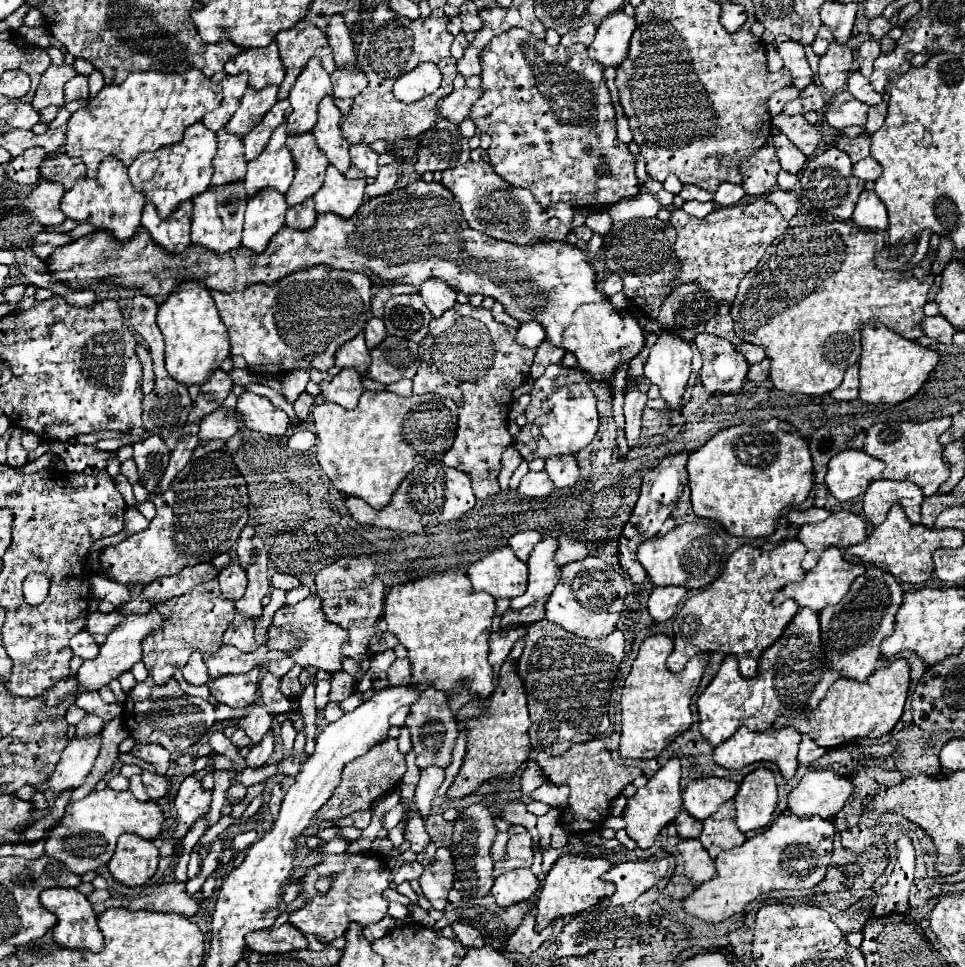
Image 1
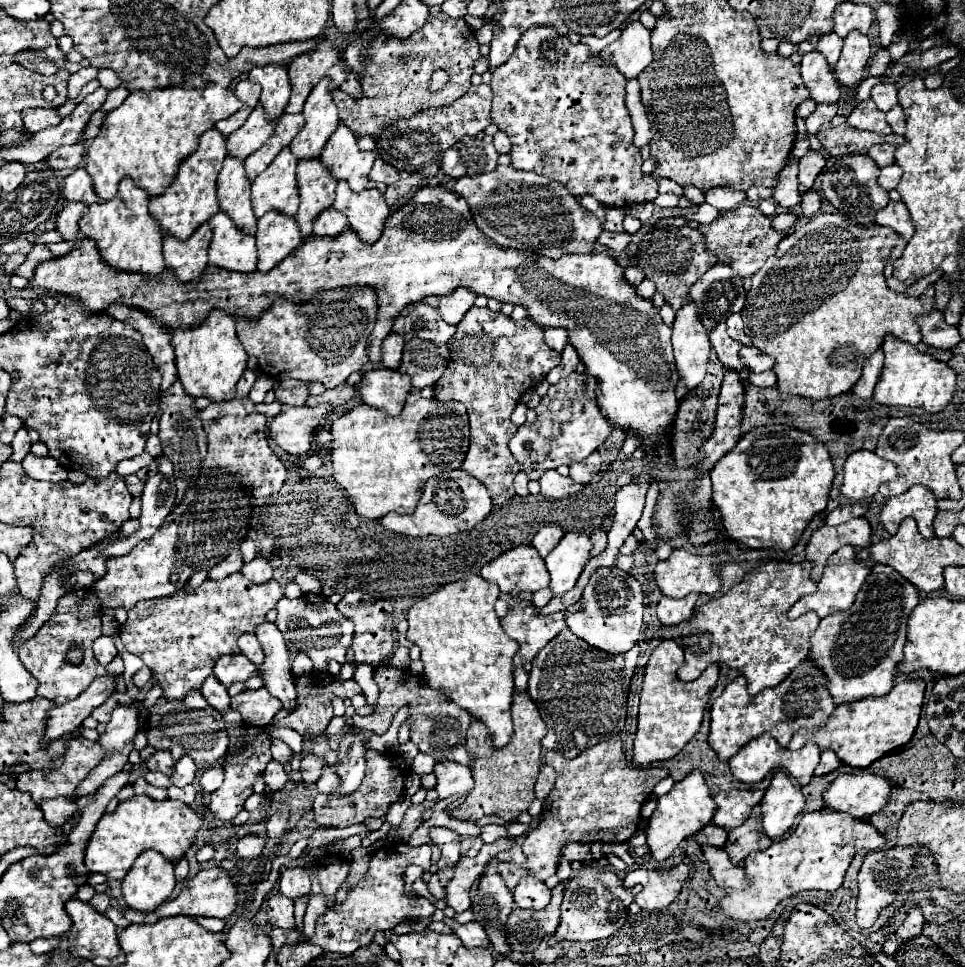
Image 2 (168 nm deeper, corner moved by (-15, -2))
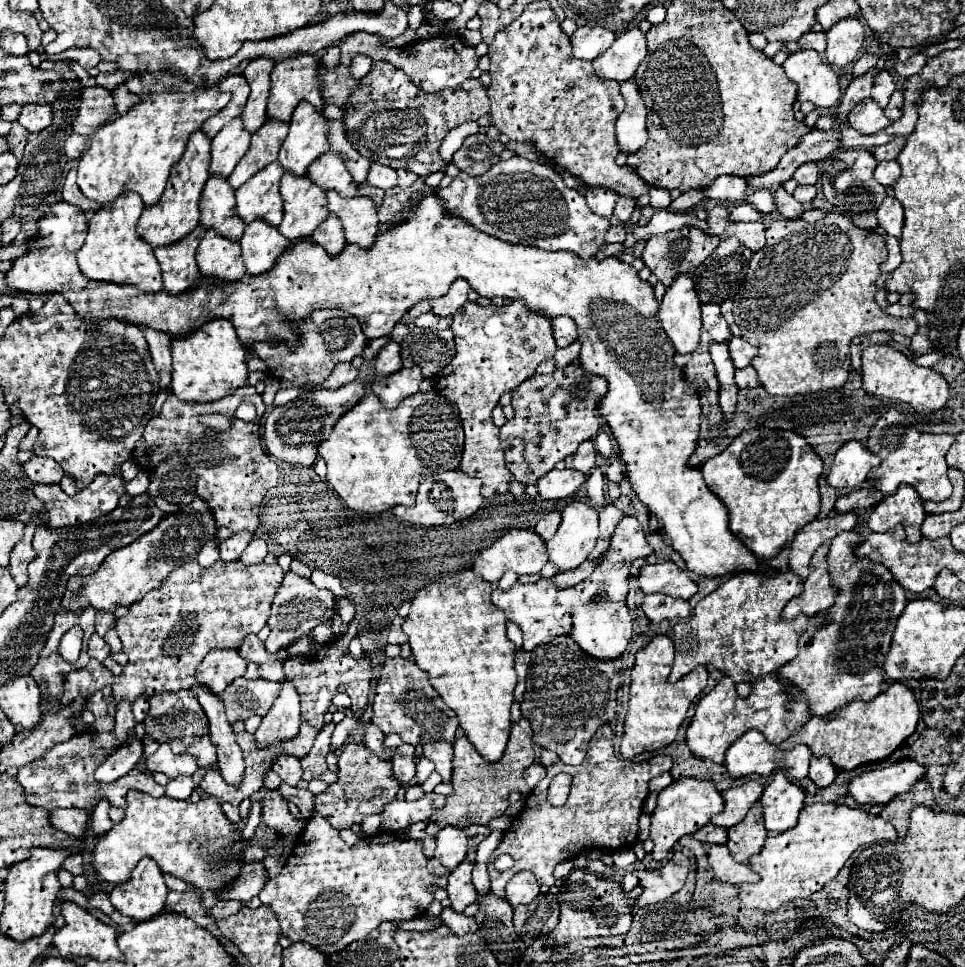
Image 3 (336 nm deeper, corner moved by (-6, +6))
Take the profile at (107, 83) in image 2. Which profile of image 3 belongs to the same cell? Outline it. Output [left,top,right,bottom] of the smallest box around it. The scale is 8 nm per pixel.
[97,71,131,91]

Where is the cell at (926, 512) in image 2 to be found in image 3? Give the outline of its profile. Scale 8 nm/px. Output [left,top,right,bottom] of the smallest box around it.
[869,485,927,543]

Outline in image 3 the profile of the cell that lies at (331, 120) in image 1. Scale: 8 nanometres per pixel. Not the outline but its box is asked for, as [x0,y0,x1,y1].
[307,151,357,199]

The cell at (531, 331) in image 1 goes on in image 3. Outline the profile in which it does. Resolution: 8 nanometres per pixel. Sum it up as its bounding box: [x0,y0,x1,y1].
[553,317,577,347]

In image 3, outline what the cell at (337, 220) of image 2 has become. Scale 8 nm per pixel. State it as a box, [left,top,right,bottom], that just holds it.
[313,217,345,257]

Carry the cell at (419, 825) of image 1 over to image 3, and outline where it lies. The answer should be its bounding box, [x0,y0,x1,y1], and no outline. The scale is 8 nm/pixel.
[435,827,467,871]

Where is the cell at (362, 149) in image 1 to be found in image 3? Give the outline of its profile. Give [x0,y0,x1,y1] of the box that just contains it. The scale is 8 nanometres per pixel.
[369,163,397,189]

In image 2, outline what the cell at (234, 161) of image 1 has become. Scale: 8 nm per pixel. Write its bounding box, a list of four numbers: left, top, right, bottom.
[218,155,256,233]

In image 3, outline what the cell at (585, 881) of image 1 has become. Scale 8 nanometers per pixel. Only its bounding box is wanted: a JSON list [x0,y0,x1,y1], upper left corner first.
[547,869,641,945]

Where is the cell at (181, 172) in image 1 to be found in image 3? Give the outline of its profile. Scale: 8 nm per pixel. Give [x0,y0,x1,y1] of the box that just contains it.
[137,131,211,247]

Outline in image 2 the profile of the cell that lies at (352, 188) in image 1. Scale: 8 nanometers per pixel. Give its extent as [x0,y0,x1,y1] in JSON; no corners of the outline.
[332,181,390,243]

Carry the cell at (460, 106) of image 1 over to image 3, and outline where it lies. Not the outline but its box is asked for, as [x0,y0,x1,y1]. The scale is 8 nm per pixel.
[343,63,489,177]

